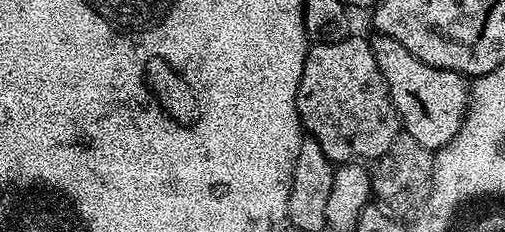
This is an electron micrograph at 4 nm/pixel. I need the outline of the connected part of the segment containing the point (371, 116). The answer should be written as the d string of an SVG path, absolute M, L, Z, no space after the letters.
M348 35L340 41L321 41L307 50L305 67L301 71L301 83L297 87L295 106L299 122L303 124L306 136L316 141L332 163L363 163L385 155L393 147L393 139L401 132L399 116L393 107L389 87L373 59L370 40L365 36Z

